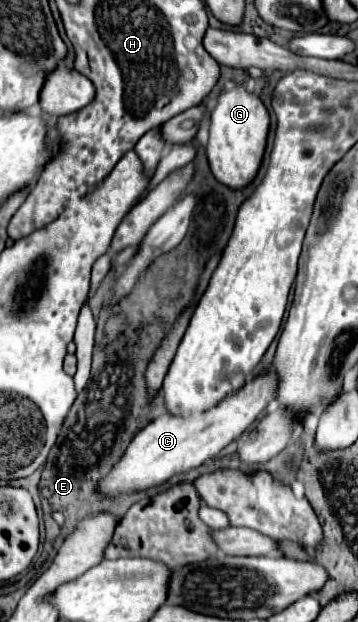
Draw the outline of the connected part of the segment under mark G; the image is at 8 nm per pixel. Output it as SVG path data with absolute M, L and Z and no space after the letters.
M235 84L231 90L223 88L215 98L215 106L211 110L211 126L207 142L207 158L215 178L235 190L249 184L259 170L265 152L267 132L269 132L269 112L263 106L261 98L249 92L243 84Z

